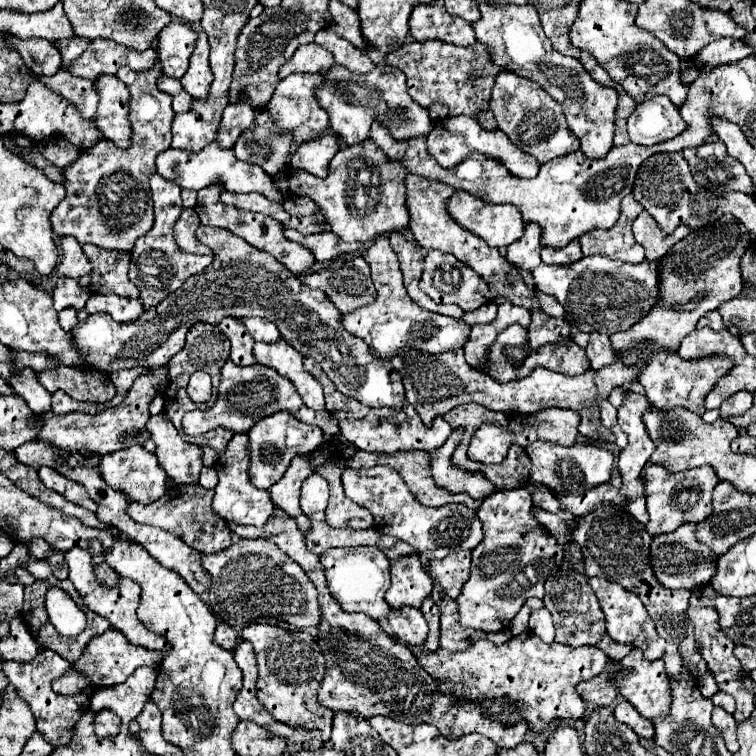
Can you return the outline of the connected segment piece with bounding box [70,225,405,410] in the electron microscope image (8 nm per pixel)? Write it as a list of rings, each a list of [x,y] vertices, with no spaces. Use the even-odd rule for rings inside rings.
[[[200,225],[196,231],[196,237],[198,237],[198,241],[206,243],[214,251],[214,261],[200,275],[192,275],[192,279],[186,279],[184,287],[180,287],[180,291],[174,291],[172,295],[168,295],[168,299],[164,299],[164,303],[150,307],[132,323],[116,323],[110,315],[94,313],[70,331],[72,345],[76,345],[76,349],[80,351],[80,357],[84,359],[86,365],[92,365],[104,373],[132,369],[132,367],[146,367],[146,369],[164,367],[184,347],[184,337],[192,323],[202,321],[202,323],[216,325],[224,317],[264,317],[264,319],[276,323],[280,335],[296,351],[300,351],[304,357],[308,355],[308,357],[316,359],[320,363],[320,367],[324,369],[324,373],[330,377],[330,381],[338,387],[340,393],[354,397],[370,408],[389,407],[395,410],[402,408],[402,402],[405,400],[402,377],[392,369],[388,359],[374,357],[370,353],[368,345],[360,337],[350,335],[342,327],[342,313],[336,311],[336,305],[324,295],[324,291],[310,289],[296,275],[286,277],[286,267],[282,263],[276,263],[276,259],[272,259],[272,255],[268,255],[266,251],[256,251],[256,247],[252,247],[244,239],[232,235],[228,229]]]

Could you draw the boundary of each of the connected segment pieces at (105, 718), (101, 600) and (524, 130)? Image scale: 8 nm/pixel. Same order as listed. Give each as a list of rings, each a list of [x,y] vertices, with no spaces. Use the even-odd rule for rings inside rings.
[[[103,709],[97,712],[93,726],[99,738],[116,736],[119,733],[121,721],[113,711]]]
[[[74,547],[72,551],[66,551],[66,563],[68,563],[68,567],[70,567],[70,581],[74,583],[76,591],[80,593],[80,597],[84,599],[84,603],[86,603],[86,607],[88,607],[90,611],[94,611],[94,613],[106,617],[106,619],[110,621],[110,625],[112,625],[114,629],[122,631],[124,637],[128,637],[128,641],[130,641],[132,645],[140,645],[140,647],[144,647],[144,649],[154,649],[154,651],[158,651],[158,653],[162,653],[162,655],[168,653],[168,643],[164,643],[164,639],[160,639],[160,635],[148,631],[148,629],[140,623],[140,619],[136,617],[138,599],[140,599],[140,587],[138,587],[134,581],[122,579],[120,585],[114,587],[114,589],[110,589],[110,587],[98,583],[96,577],[94,577],[94,573],[92,573],[92,557],[90,557],[90,553],[88,553],[86,549],[80,549],[80,547]]]
[[[502,71],[496,77],[490,111],[494,113],[498,129],[502,129],[516,147],[532,155],[540,165],[548,163],[550,159],[568,155],[580,147],[576,135],[572,135],[566,125],[560,103],[554,101],[538,83],[518,77],[512,71]]]

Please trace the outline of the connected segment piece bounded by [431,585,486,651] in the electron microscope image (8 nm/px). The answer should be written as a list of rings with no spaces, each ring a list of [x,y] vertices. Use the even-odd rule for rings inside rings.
[[[434,585],[431,599],[440,609],[440,649],[458,651],[470,647],[474,641],[484,637],[486,633],[476,629],[464,629],[458,625],[458,607],[456,603],[442,591],[442,587]]]

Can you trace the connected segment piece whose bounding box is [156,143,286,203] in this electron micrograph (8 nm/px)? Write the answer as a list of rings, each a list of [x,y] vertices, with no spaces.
[[[216,143],[206,145],[202,151],[192,153],[192,151],[178,151],[178,149],[168,149],[156,157],[156,169],[164,179],[176,181],[182,189],[192,189],[200,191],[210,185],[222,185],[226,191],[232,193],[262,193],[266,199],[272,199],[276,203],[282,203],[286,197],[282,191],[276,189],[274,179],[264,173],[260,167],[238,161],[232,149],[220,149]]]

